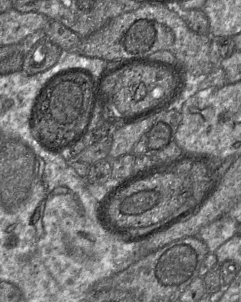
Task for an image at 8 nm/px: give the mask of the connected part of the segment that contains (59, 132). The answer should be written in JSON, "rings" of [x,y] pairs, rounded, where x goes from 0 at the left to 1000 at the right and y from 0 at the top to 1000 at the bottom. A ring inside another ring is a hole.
{"rings":[[[286,232],[245,245],[154,321],[133,361],[129,430],[191,490],[278,500],[274,487],[365,434],[394,354],[398,262],[344,232]]]}

